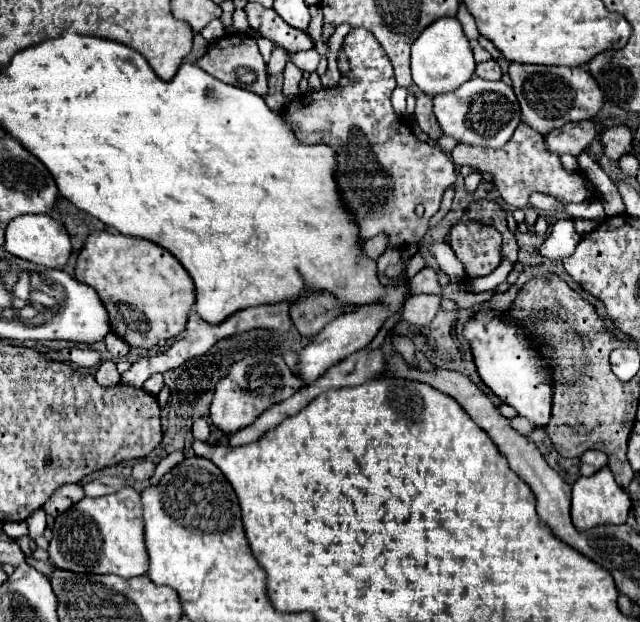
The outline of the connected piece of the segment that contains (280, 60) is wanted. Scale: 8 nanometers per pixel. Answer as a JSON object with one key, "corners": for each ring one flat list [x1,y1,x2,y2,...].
{"corners":[[274,48,274,52,272,52,272,56,270,56,270,62,268,62,268,74,272,76,272,78,276,78,282,70,284,70,284,66,286,66,286,50,282,50,282,48]]}

